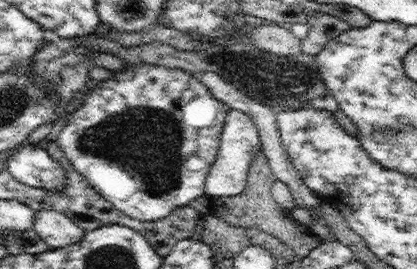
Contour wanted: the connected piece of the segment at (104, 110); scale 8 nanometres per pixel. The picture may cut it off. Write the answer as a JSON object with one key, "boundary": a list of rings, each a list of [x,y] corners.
{"boundary":[[[128,64],[116,73],[91,89],[90,95],[81,100],[81,105],[68,116],[66,126],[61,130],[57,142],[71,161],[73,168],[88,180],[88,183],[102,196],[108,199],[111,205],[131,218],[140,221],[156,221],[166,217],[174,208],[186,206],[197,197],[206,195],[205,179],[210,166],[213,164],[221,142],[222,130],[225,124],[229,105],[218,101],[216,97],[199,81],[193,73],[185,72],[180,68],[167,68],[156,64]]]}

